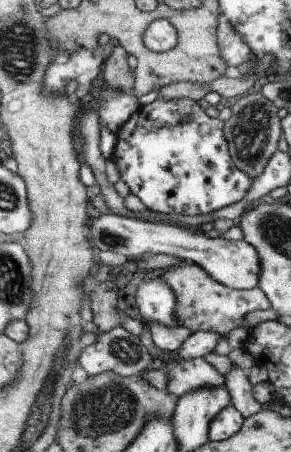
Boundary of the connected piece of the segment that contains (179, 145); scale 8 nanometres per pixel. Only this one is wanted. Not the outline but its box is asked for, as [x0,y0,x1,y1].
[111,97,253,215]

